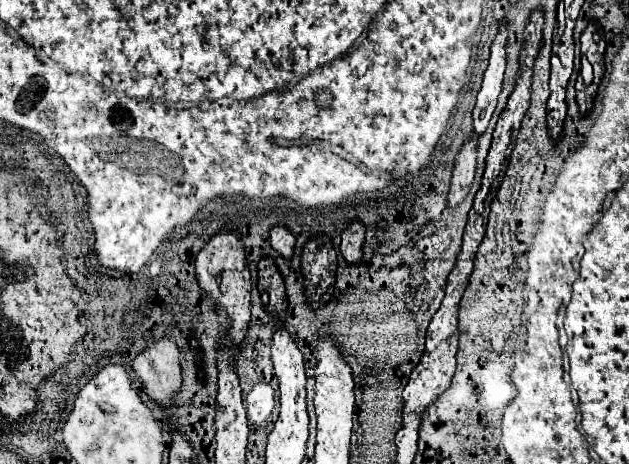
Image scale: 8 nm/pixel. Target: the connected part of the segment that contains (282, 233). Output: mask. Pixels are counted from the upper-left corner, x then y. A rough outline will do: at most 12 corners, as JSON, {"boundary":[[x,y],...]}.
{"boundary":[[284,225],[270,229],[270,243],[284,259],[292,257],[294,235]]}

